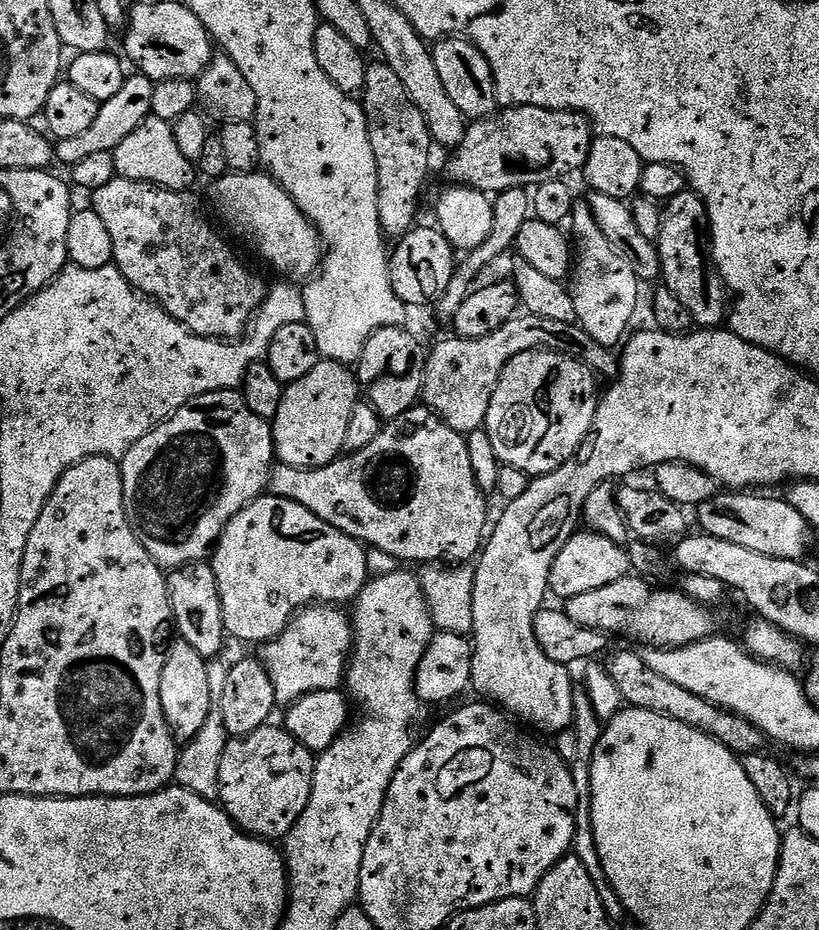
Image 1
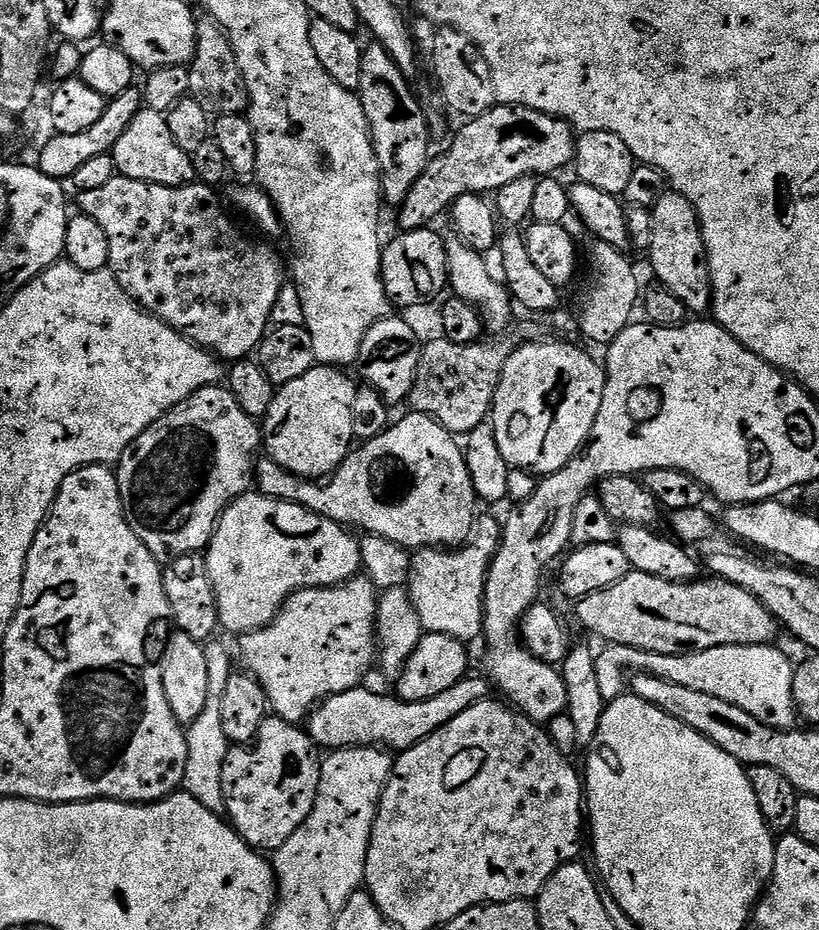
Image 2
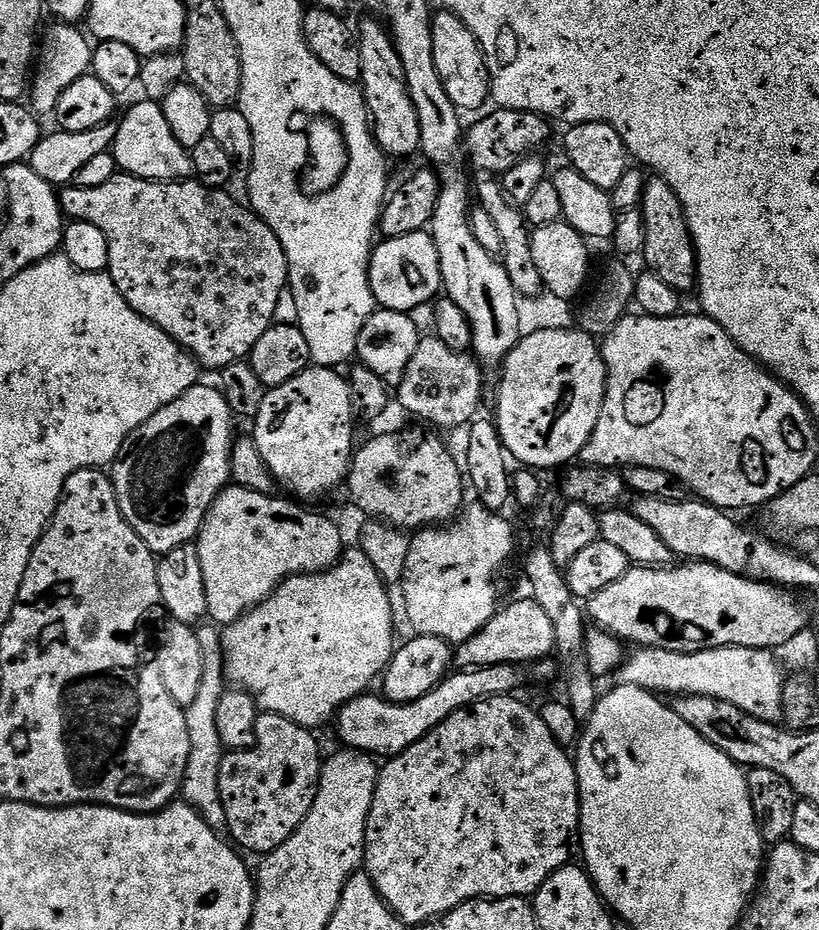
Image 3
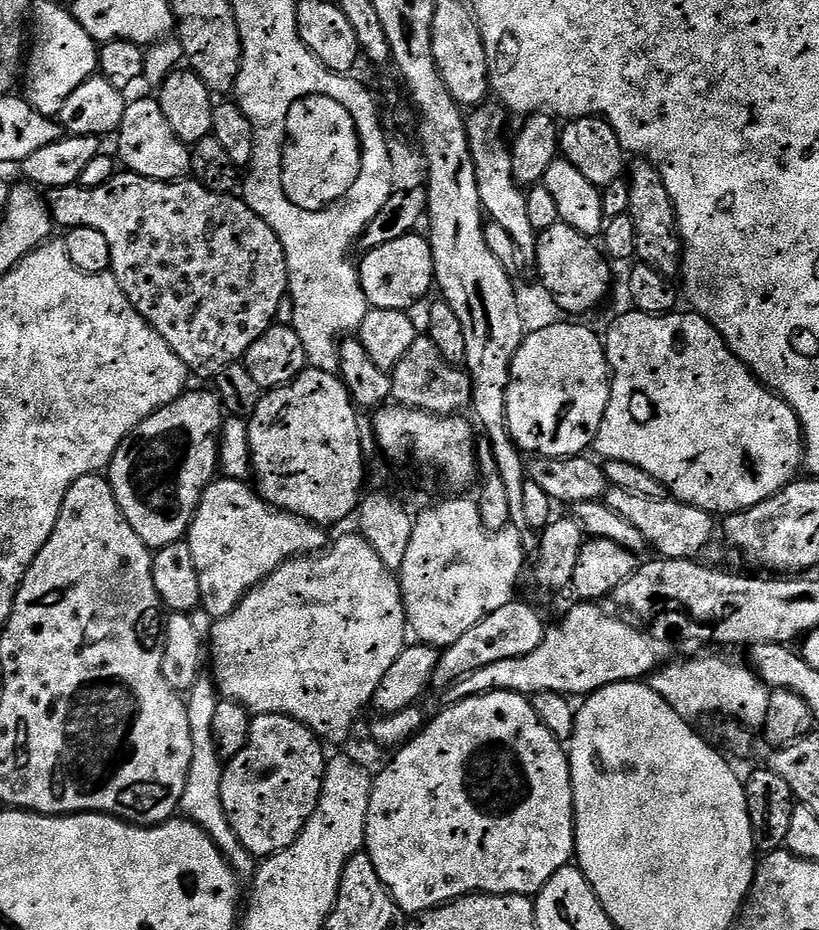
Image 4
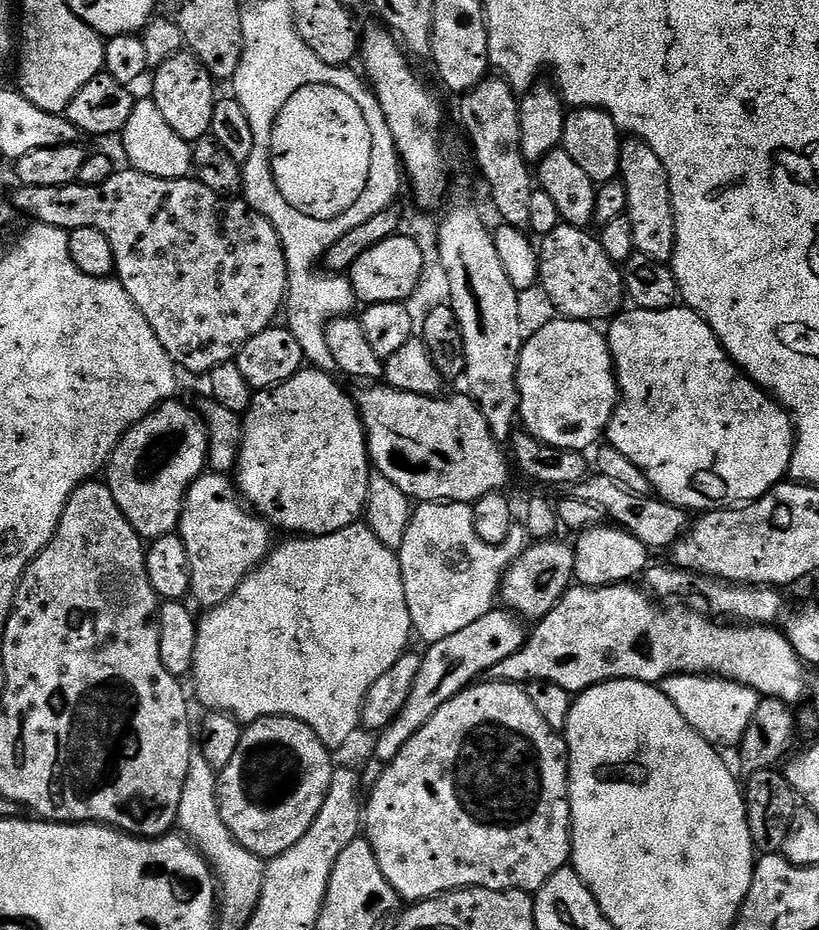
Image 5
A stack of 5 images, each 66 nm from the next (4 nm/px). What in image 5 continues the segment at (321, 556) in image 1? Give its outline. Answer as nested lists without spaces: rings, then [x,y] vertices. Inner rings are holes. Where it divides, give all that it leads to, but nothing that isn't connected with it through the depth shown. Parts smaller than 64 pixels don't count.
[[[205,470],[184,495],[178,529],[190,566],[191,599],[196,599],[204,610],[226,602],[226,598],[230,598],[241,582],[268,557],[274,544],[271,534],[269,525],[249,511],[237,485],[225,473]]]

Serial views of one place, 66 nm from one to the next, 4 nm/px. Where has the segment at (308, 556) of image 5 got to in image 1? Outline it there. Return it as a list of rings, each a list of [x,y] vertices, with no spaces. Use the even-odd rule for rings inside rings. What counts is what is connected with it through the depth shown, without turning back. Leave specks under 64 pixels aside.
[[[314,604],[301,608],[280,636],[262,648],[264,669],[276,687],[276,703],[287,706],[311,692],[337,690],[345,683],[354,643],[354,624],[340,606]]]

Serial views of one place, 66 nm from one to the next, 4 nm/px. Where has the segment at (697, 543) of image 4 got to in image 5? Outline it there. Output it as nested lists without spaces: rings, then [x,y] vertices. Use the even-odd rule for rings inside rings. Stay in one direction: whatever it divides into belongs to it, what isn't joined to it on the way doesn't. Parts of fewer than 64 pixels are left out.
[[[589,474],[582,483],[576,485],[574,494],[582,502],[597,508],[607,519],[609,516],[612,519],[609,521],[615,527],[622,528],[634,538],[638,538],[638,542],[642,542],[649,550],[671,549],[672,545],[690,527],[690,516],[685,509],[667,504],[665,500],[661,500],[655,495],[643,496],[642,494],[630,494],[630,490],[618,490],[618,485],[611,478],[599,474]]]

